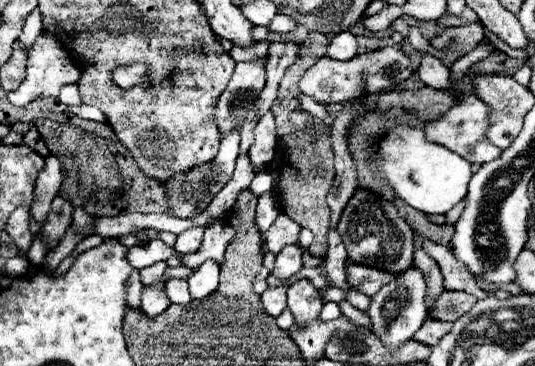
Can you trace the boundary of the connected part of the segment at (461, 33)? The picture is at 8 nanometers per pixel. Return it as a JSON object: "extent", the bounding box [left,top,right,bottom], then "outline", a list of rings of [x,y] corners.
{"extent":[429,24,483,66],"outline":[[[467,24],[461,28],[449,28],[445,34],[435,36],[429,42],[433,44],[433,48],[453,48],[453,52],[443,60],[445,66],[451,66],[457,56],[473,50],[483,40],[483,36],[483,24]]]}

